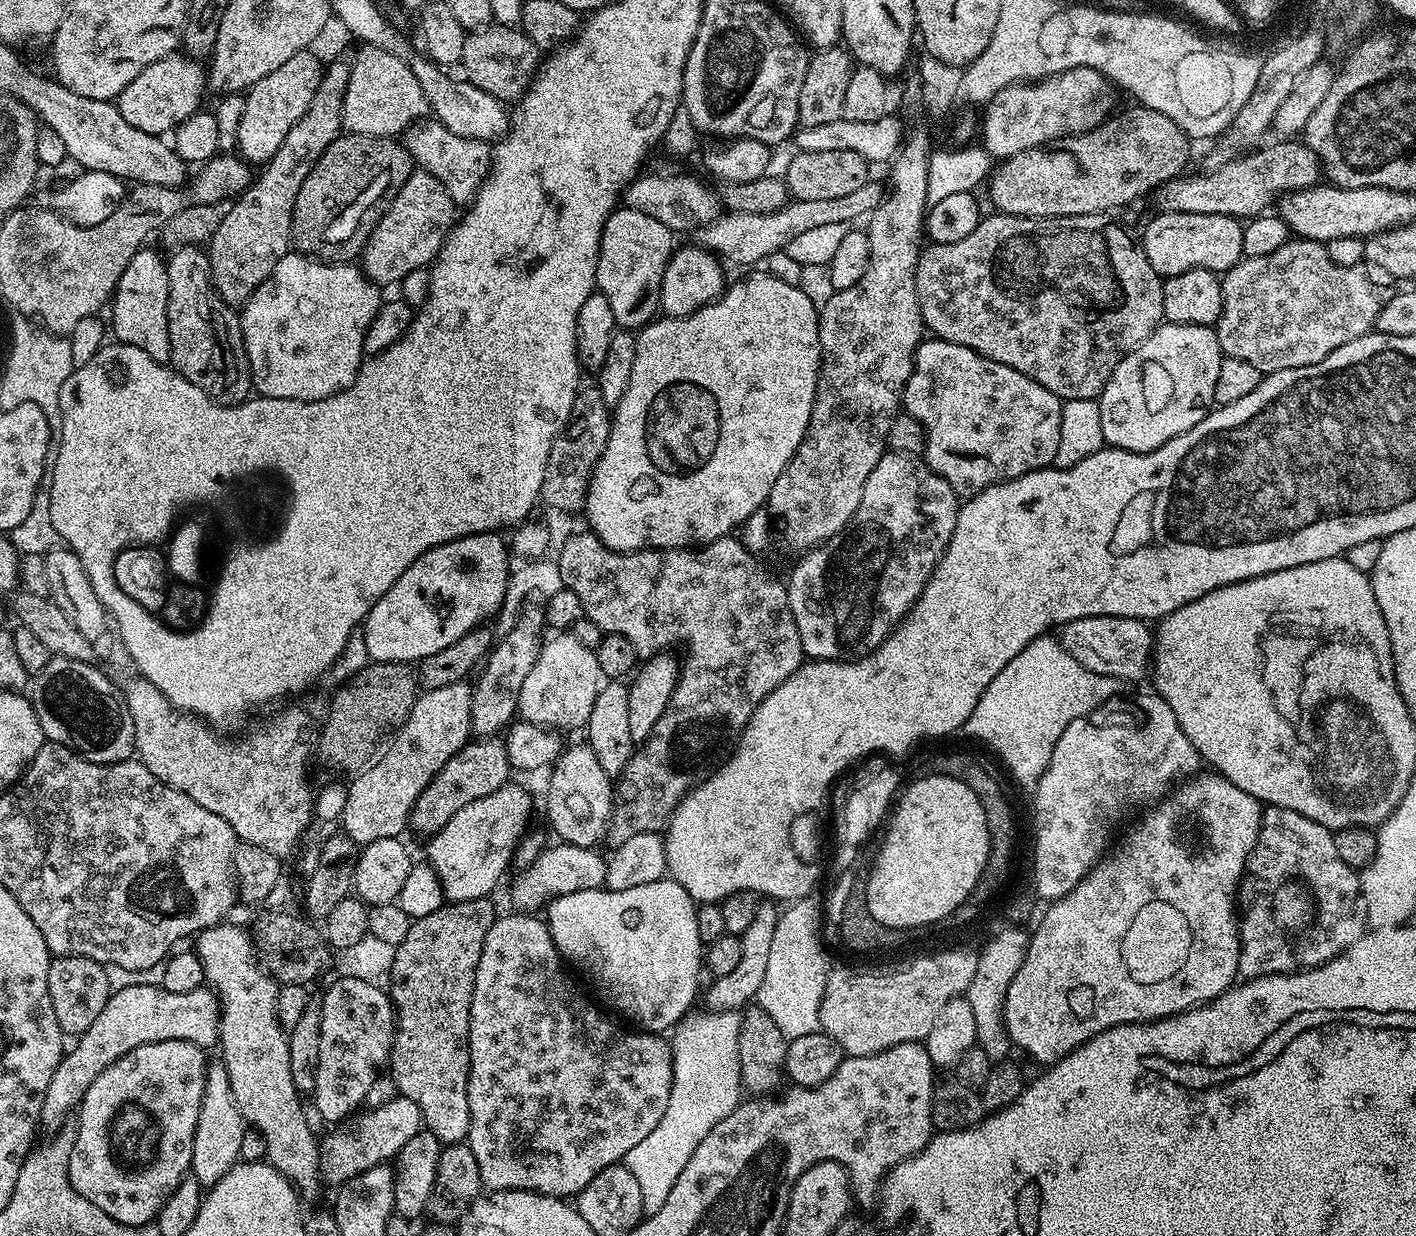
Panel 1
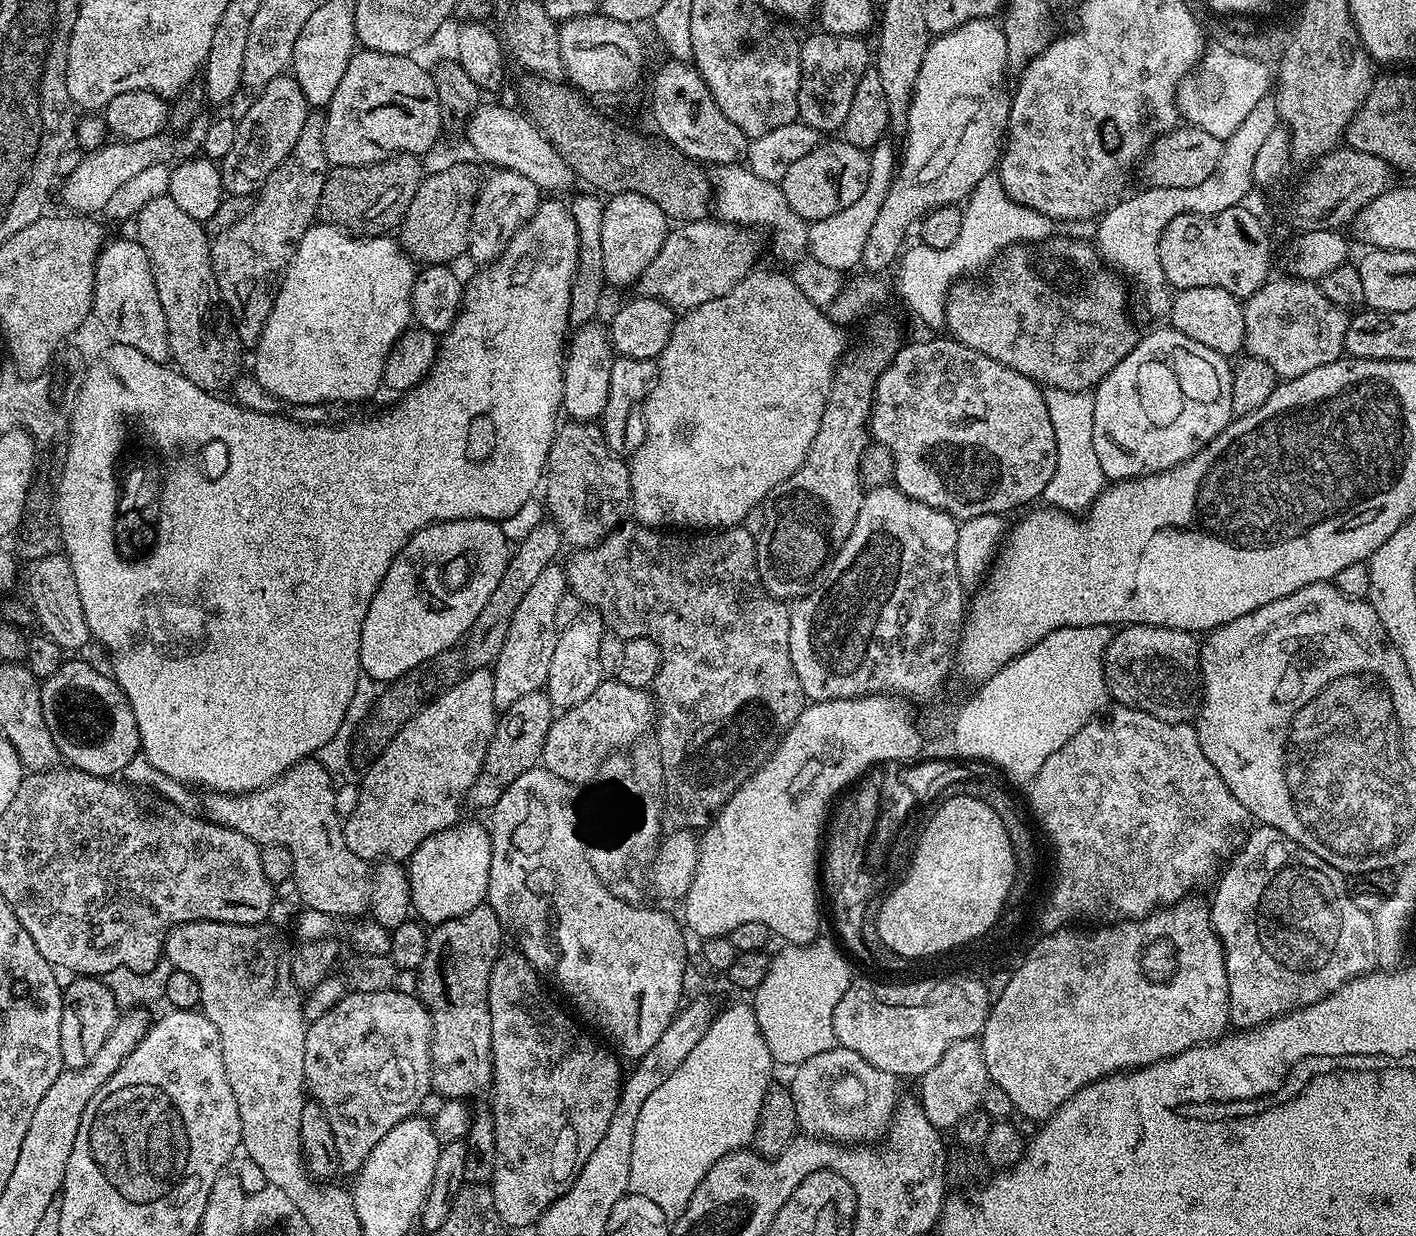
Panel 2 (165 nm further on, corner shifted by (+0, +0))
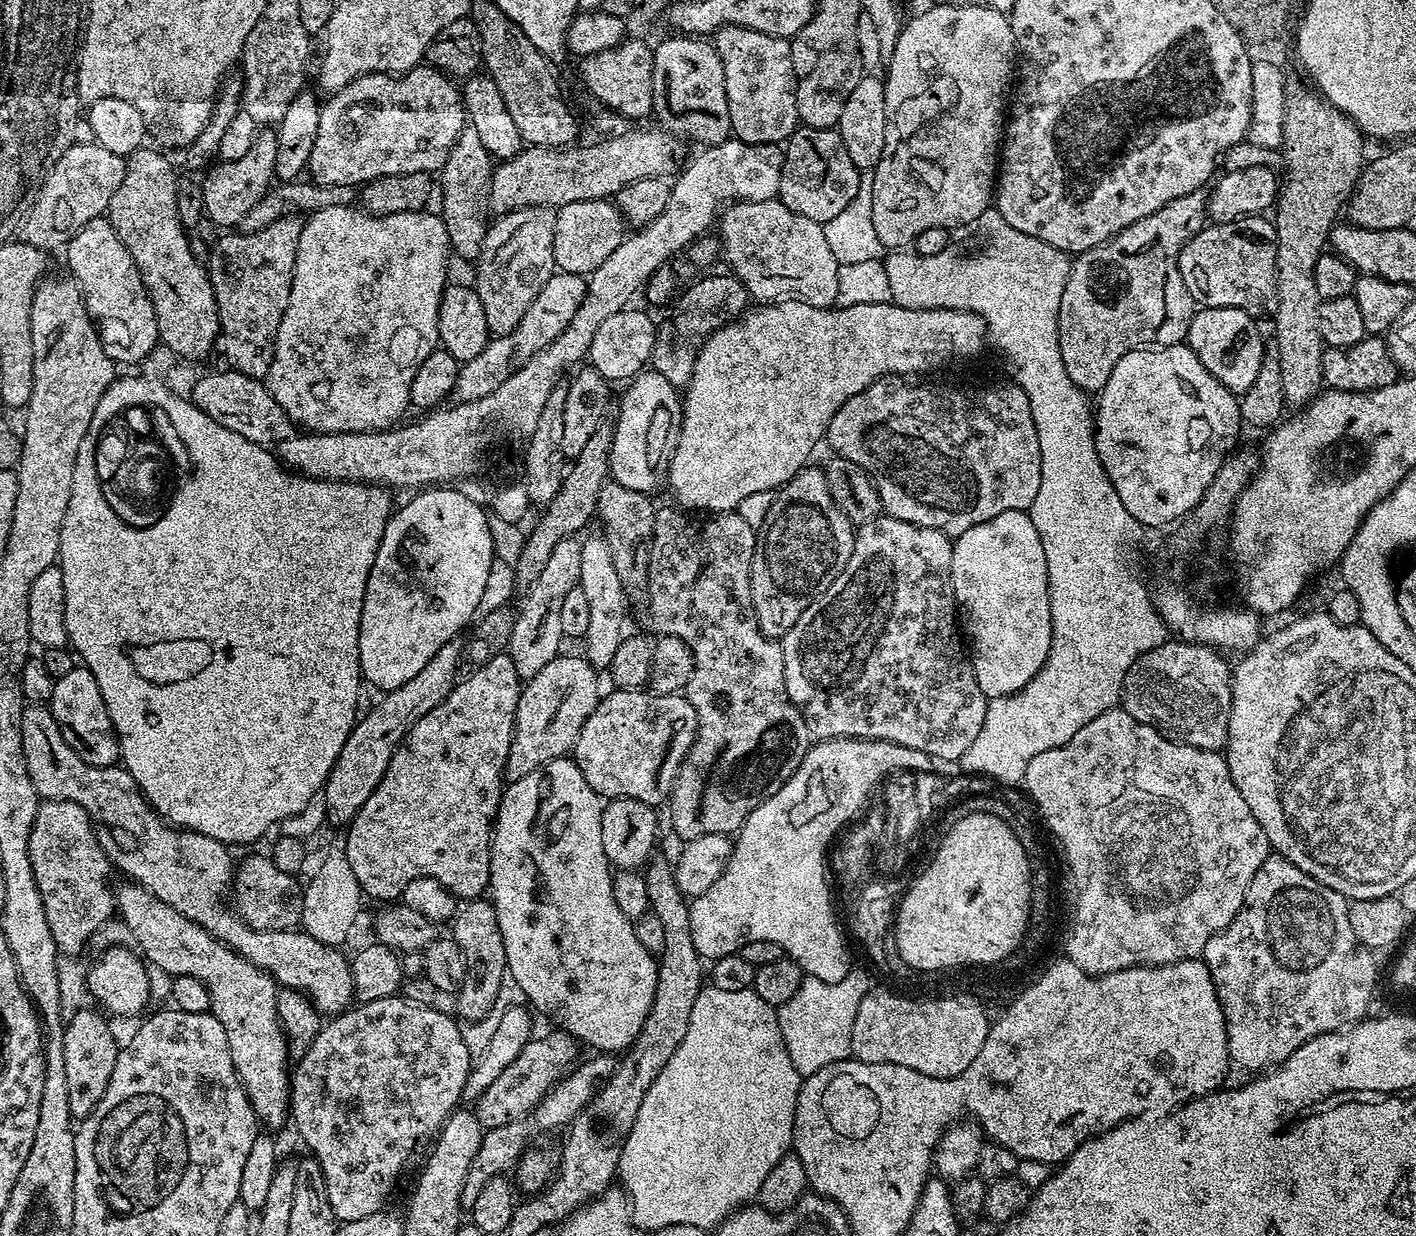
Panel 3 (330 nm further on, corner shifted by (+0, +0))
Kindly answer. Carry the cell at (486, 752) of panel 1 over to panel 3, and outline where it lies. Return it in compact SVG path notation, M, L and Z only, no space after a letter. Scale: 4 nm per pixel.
M561 654L521 687L510 754L504 767L505 781L526 778L526 774L538 770L546 762L559 760L571 753L586 718L594 714L602 695L596 676L597 669L583 655Z

